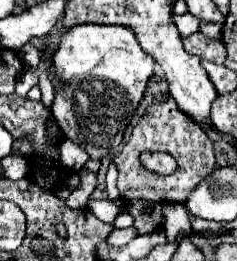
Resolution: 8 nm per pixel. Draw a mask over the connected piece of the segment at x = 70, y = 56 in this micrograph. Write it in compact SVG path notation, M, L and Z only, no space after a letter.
M80 24L62 34L60 46L54 52L54 68L62 86L56 88L52 100L52 116L60 124L64 136L84 148L90 158L106 158L118 152L122 144L124 130L132 120L136 106L142 100L148 78L154 72L154 60L140 48L134 32L124 26L96 26L96 24Z

